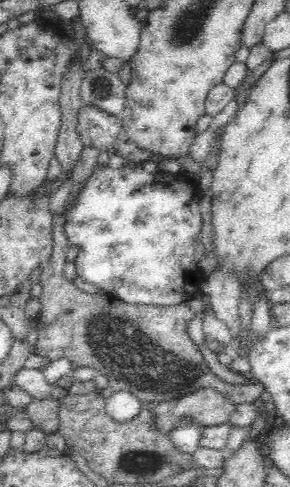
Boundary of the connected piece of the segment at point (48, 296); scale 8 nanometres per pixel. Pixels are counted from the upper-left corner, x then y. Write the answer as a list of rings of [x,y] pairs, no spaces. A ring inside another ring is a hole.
[[[84,147],[79,159],[75,162],[71,171],[71,193],[67,195],[67,201],[60,214],[53,217],[53,249],[49,261],[42,268],[40,284],[42,293],[39,296],[41,311],[35,318],[38,323],[39,338],[33,347],[35,355],[55,360],[67,359],[73,364],[73,370],[79,367],[92,368],[95,373],[102,374],[108,379],[108,385],[114,391],[127,391],[135,398],[143,402],[155,404],[171,399],[183,398],[203,387],[215,389],[220,395],[225,395],[232,403],[240,405],[253,403],[261,398],[264,386],[258,381],[250,380],[245,385],[229,384],[221,380],[204,361],[198,346],[193,343],[187,333],[187,326],[193,319],[195,312],[185,303],[175,306],[152,306],[127,303],[117,297],[113,292],[107,294],[90,294],[77,288],[70,279],[64,275],[65,251],[68,247],[68,239],[64,232],[64,221],[70,205],[77,197],[79,188],[87,181],[93,168],[97,165],[97,156],[102,151],[94,147]]]

